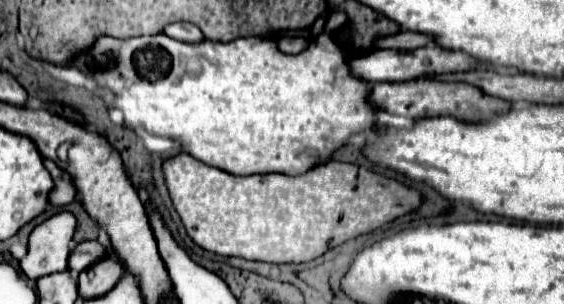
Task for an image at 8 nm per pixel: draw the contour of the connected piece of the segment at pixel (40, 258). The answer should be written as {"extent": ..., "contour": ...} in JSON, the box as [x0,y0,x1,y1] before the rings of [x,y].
{"extent":[19,212,75,280],"contour":[[[61,212],[39,226],[29,236],[29,250],[19,260],[21,270],[27,278],[37,280],[41,276],[67,270],[67,258],[73,250],[75,216]]]}

